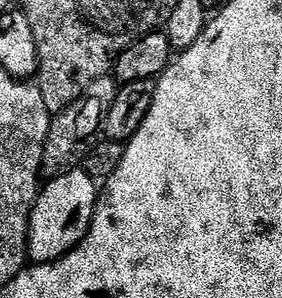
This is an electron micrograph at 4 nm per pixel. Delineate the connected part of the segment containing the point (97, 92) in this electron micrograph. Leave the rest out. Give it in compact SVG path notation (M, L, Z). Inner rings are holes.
M111 75L103 76L93 82L70 106L53 115L50 134L46 138L44 147L42 172L45 177L61 176L64 172L79 169L83 165L92 145L97 143L101 135L104 117L110 110L110 106L114 106L117 91L117 81Z

